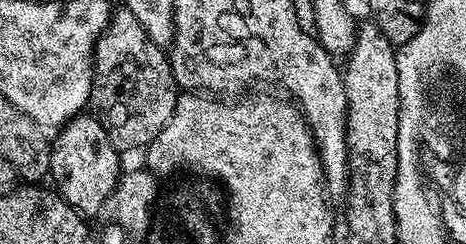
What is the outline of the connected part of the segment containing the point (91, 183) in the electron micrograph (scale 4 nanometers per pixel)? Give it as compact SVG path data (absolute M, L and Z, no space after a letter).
M93 114L72 117L58 129L59 137L51 144L50 179L55 179L54 187L75 211L87 218L98 217L105 198L114 190L121 175L119 160L121 153L114 148Z

